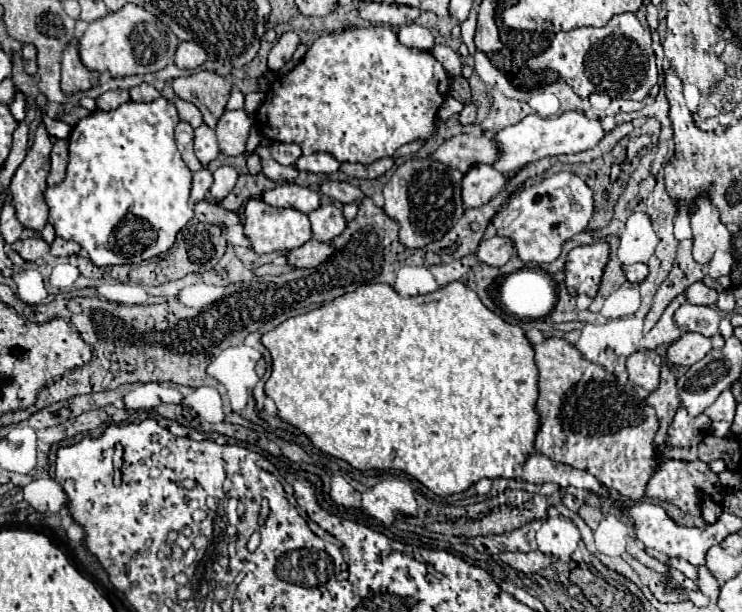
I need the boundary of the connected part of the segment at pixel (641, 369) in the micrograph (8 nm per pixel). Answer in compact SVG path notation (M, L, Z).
M639 351L627 359L629 381L647 391L657 389L659 369L661 369L661 357L655 351Z

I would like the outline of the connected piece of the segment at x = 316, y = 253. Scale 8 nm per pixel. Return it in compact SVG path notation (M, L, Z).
M317 239L307 241L305 245L293 249L287 253L287 261L291 267L299 267L299 269L313 269L319 263L323 263L329 253L333 253L333 247L329 243L321 243Z

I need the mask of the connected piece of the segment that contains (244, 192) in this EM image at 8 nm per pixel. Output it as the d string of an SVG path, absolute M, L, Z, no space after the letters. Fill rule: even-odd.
M257 173L257 175L239 175L233 191L223 197L221 205L227 209L227 211L237 211L243 203L247 203L249 199L257 199L261 197L263 191L267 189L273 189L275 183L269 181L263 173Z

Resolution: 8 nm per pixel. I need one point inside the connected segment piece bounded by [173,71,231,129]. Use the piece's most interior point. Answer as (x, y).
(206, 90)

